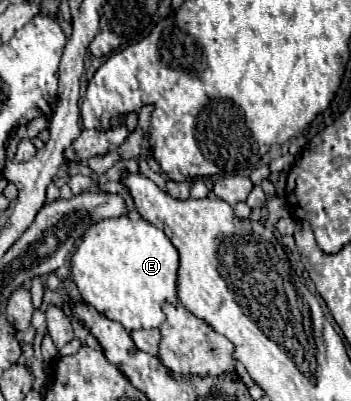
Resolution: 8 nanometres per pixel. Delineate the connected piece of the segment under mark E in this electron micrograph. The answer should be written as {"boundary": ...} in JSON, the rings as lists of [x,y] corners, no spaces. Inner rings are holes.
{"boundary":[[[112,217],[90,225],[70,261],[72,281],[76,283],[82,299],[104,317],[122,323],[126,331],[160,327],[160,323],[164,321],[164,313],[160,305],[164,301],[178,303],[176,269],[178,269],[178,251],[164,235],[164,231],[160,231],[156,225],[144,219],[134,221],[130,217]]]}

